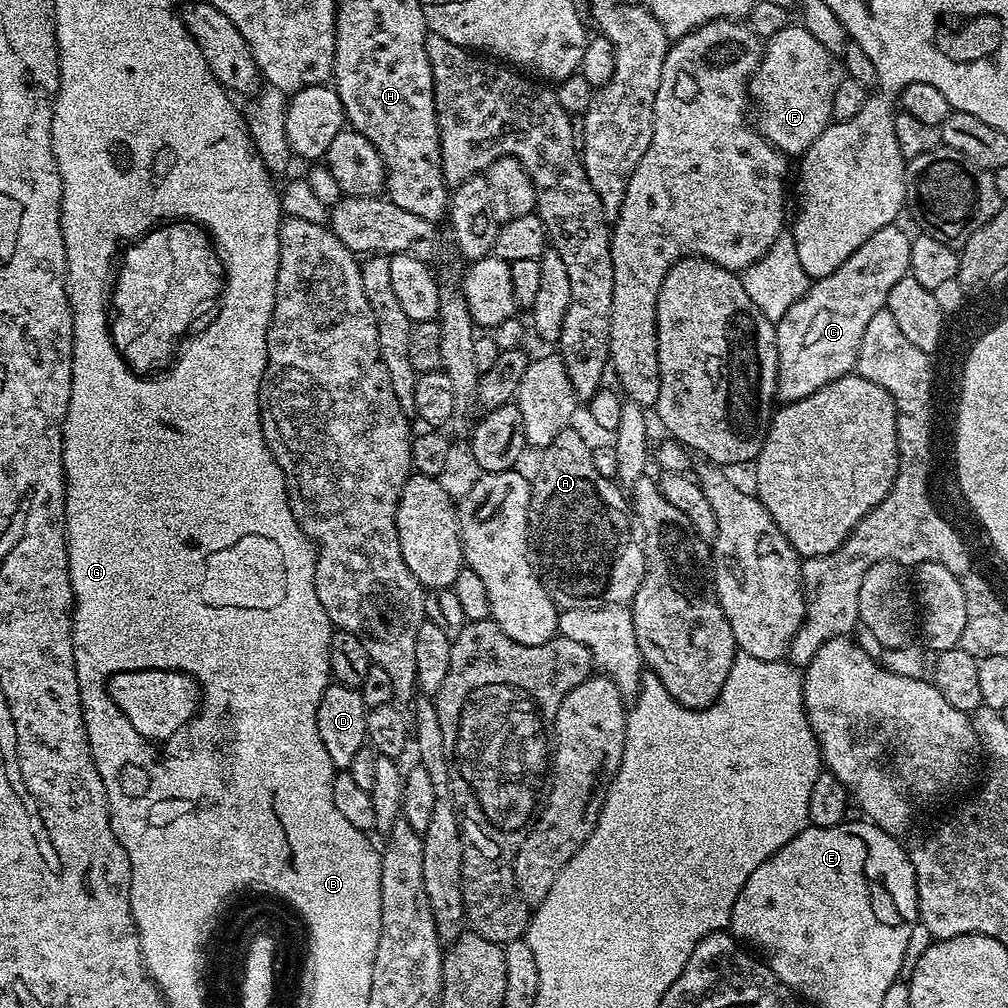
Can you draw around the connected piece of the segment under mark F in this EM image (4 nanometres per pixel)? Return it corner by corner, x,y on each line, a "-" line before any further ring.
789,26
778,30
778,34
767,37
762,48
760,65
753,72
750,81
750,100
755,111
756,108
760,111
756,120
754,116
754,124
760,135
789,158
803,156
805,150
816,141
818,134
825,132
828,125
833,123
834,90
838,90
840,79
842,79
841,61
802,26

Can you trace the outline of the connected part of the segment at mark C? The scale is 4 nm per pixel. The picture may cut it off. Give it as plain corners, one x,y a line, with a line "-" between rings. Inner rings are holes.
899,223
887,224
882,230
870,234
870,238
866,238
866,242
862,242
862,246
858,246
858,250
854,250
854,254
850,254
850,258
846,258
846,262
842,262
834,274
813,279
804,296
798,298
798,302
794,302
780,320
775,321
778,346
776,394
781,401
806,398
855,369
862,334
866,334
866,322
870,322
878,310
886,307
894,282
909,275
912,236
904,233
900,227

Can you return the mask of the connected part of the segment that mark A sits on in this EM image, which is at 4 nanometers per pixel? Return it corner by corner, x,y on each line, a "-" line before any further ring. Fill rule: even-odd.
569,426
562,429
554,438
554,442
550,442
550,446
539,453
540,469
537,470
536,477
533,475
530,480
532,493
530,494
530,506
528,507
528,538
531,551
534,553
534,564
538,569
540,581
544,584
544,589
550,594
550,598
555,602
557,609
624,606
634,598
634,594
644,577
644,544
634,527
630,500
628,504
627,498
620,493
621,485
615,479
608,479
599,473
598,467
594,466
594,458
592,457
593,445
591,443
587,444
584,441
583,434
575,432
574,428

